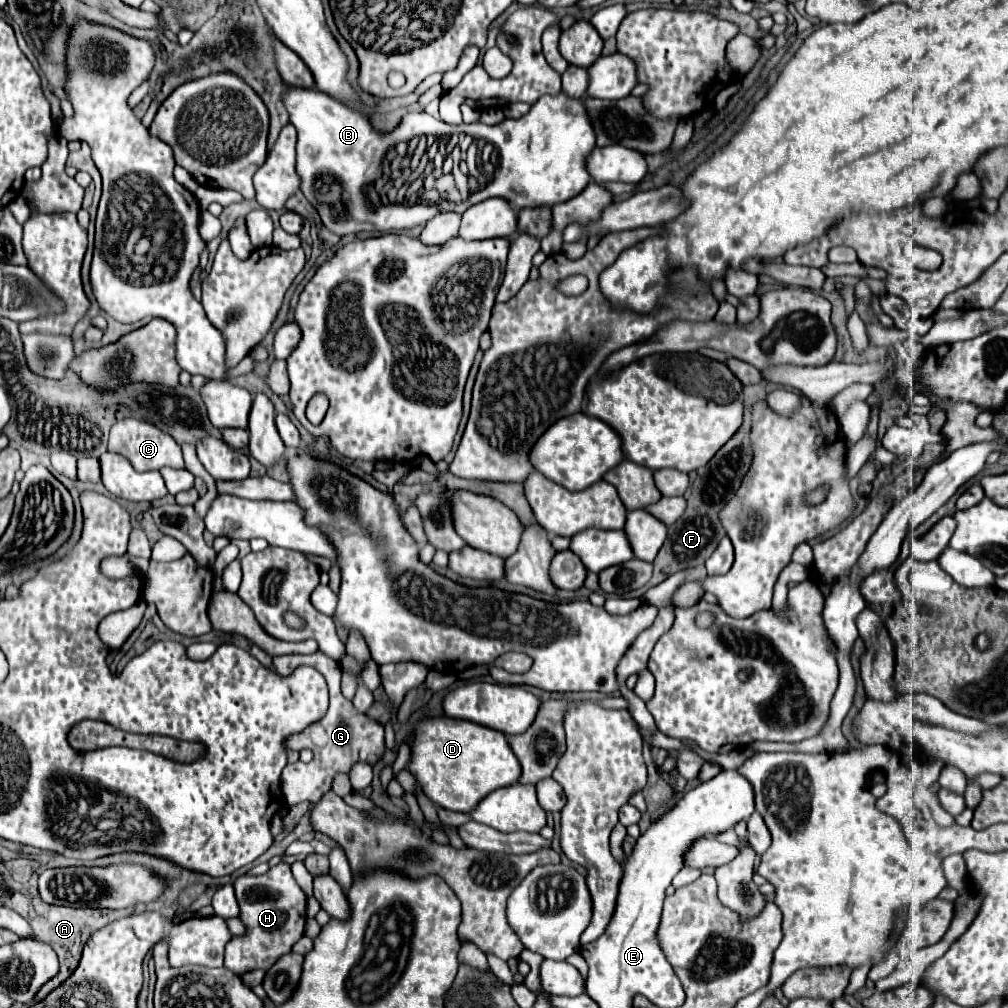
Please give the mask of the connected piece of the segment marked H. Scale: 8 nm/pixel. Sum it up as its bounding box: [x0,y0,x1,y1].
[225,862,307,976]

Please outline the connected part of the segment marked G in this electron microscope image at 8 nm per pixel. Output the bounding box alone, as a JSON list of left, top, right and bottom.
[273,650,385,806]

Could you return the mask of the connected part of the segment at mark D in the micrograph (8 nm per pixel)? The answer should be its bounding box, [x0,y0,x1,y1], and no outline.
[407,716,519,812]

